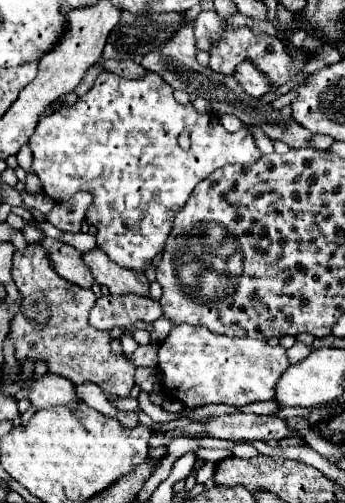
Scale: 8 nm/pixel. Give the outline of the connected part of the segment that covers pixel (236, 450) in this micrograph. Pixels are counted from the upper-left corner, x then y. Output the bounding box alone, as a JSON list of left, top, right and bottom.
[230,442,260,459]

